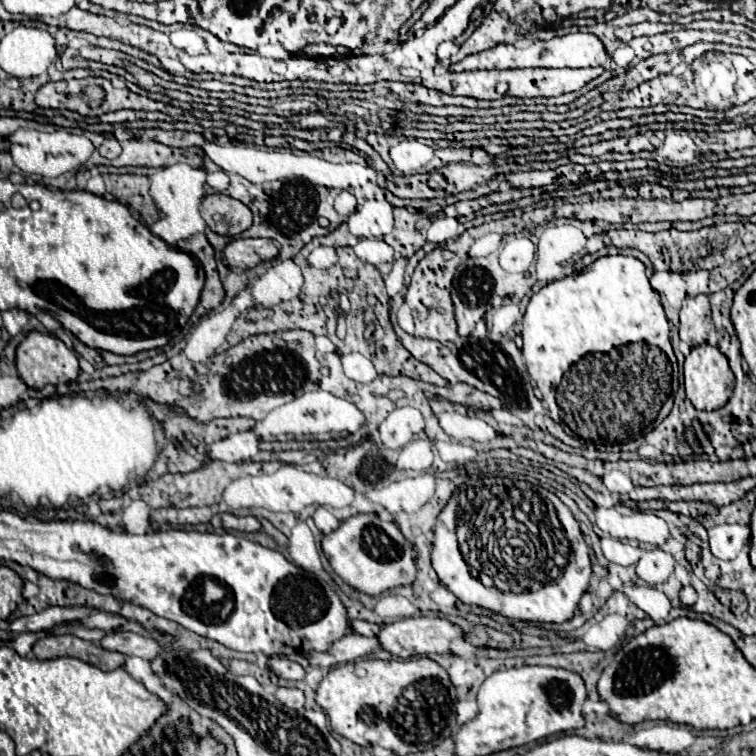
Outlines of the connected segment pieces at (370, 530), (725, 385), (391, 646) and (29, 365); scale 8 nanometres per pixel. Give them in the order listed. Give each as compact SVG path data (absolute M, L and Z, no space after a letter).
M376 514L352 516L322 538L322 550L334 572L346 584L372 596L414 582L416 564L410 546L394 522L384 522Z
M710 344L694 346L684 362L684 386L686 396L698 410L716 410L724 406L734 388L734 374L728 366L728 358L716 346Z
M426 616L406 618L406 620L400 620L400 622L386 624L382 628L382 632L378 634L380 644L384 644L384 650L388 650L390 654L400 656L400 658L428 656L428 654L452 654L450 644L456 638L466 638L466 632L458 624L454 624L446 618L426 618Z
M28 332L28 336L18 344L16 348L16 368L20 378L30 386L30 388L42 388L46 384L64 384L76 380L80 368L74 350L66 348L66 344L60 338L54 338L50 334L42 332Z

